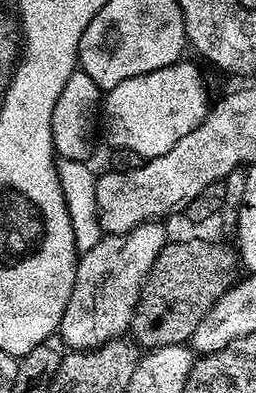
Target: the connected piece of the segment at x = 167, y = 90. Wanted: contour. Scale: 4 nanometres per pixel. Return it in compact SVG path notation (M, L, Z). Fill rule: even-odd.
M179 61L164 69L152 69L152 73L144 73L140 77L128 77L128 81L120 81L120 85L109 88L105 92L104 102L100 107L100 127L106 130L106 139L111 148L133 149L140 153L143 160L155 159L180 141L180 137L188 137L196 125L200 125L212 111L212 98L206 92L206 79L202 71L194 63Z

